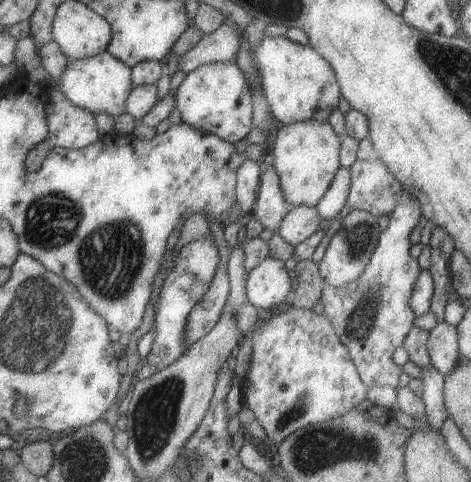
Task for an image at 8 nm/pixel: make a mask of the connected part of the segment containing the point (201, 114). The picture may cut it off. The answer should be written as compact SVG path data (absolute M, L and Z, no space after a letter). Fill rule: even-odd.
M236 63L202 65L185 77L175 94L175 107L183 122L233 144L244 139L254 129L253 104L252 89Z

